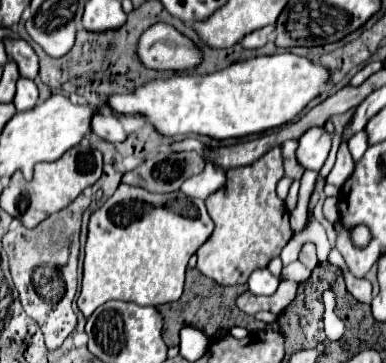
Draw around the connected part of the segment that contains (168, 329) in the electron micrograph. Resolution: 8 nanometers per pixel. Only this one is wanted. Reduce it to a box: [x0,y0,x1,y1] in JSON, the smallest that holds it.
[159,269,265,347]

